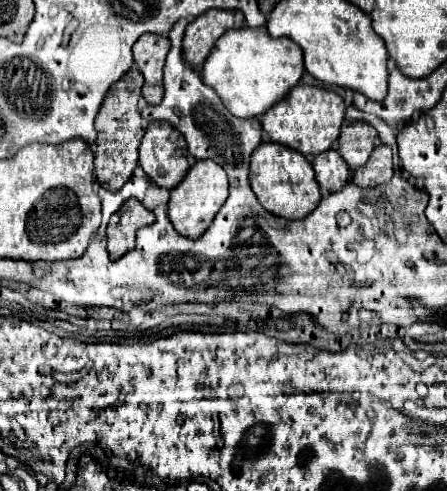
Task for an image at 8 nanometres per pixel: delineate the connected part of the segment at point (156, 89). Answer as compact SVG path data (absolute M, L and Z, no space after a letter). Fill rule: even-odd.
M145 33L133 45L133 59L137 69L143 73L143 97L147 103L157 105L163 99L163 65L171 43L165 35Z

